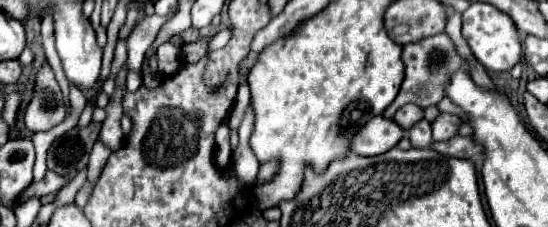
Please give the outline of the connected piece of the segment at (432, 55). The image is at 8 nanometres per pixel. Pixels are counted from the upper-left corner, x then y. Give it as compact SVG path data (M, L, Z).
M440 32L436 36L426 36L426 38L418 40L416 44L406 44L402 50L402 60L406 64L406 76L404 76L404 82L402 82L402 88L400 88L396 100L384 110L384 114L382 114L384 118L394 118L396 110L408 102L418 104L420 108L436 106L446 96L444 86L448 84L446 80L452 76L452 72L456 72L460 68L470 72L468 62L458 54L456 44L450 40L450 36L446 32Z

